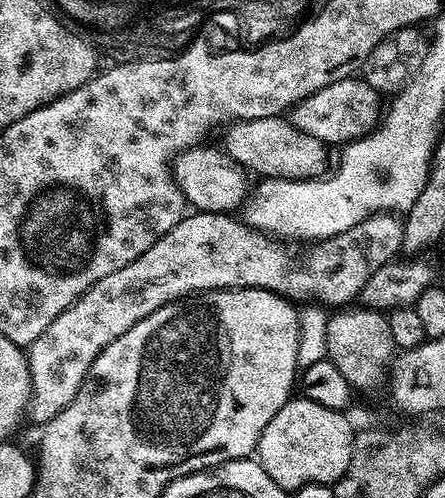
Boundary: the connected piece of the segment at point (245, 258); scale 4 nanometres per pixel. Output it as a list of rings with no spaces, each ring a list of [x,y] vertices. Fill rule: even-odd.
[[[198,210],[184,215],[183,220],[177,222],[169,234],[157,238],[157,242],[145,250],[145,254],[133,258],[129,266],[121,266],[121,270],[113,270],[113,274],[93,282],[85,294],[78,296],[66,310],[57,314],[57,318],[53,318],[53,322],[49,322],[49,326],[45,326],[45,330],[41,330],[38,338],[26,349],[31,375],[29,416],[36,420],[36,425],[48,424],[57,418],[57,414],[61,414],[61,410],[65,410],[65,406],[69,406],[69,402],[73,402],[73,398],[77,398],[77,390],[81,390],[87,371],[93,366],[97,354],[109,346],[109,342],[121,338],[125,330],[133,330],[141,318],[153,314],[153,310],[161,310],[161,306],[200,292],[218,292],[220,288],[260,288],[266,292],[276,292],[292,302],[312,300],[315,304],[347,306],[352,303],[351,299],[354,301],[358,297],[365,282],[369,282],[369,278],[373,278],[381,266],[392,263],[403,247],[402,223],[391,214],[371,216],[341,234],[300,247],[303,248],[300,252],[294,252],[290,243],[262,232],[248,224],[246,219],[239,217],[238,220],[237,217],[225,212]]]

